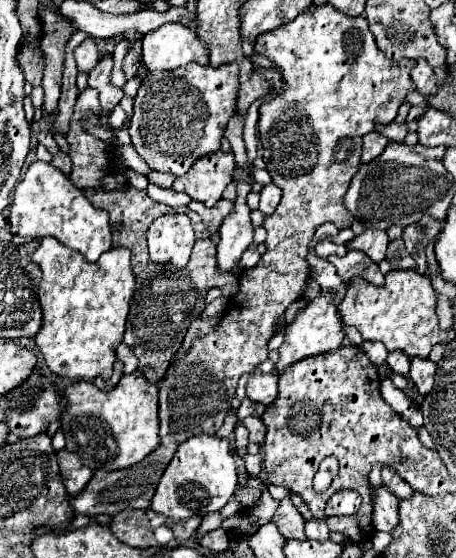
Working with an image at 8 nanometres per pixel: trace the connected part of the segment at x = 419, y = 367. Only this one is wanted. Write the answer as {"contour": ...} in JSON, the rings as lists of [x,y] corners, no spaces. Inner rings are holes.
{"contour":[[[412,358],[410,378],[412,378],[412,382],[416,384],[416,388],[422,396],[428,396],[432,386],[434,386],[434,372],[436,372],[436,364],[432,360]]]}

